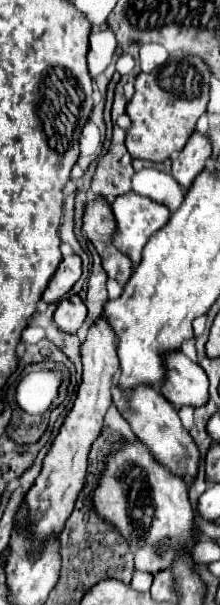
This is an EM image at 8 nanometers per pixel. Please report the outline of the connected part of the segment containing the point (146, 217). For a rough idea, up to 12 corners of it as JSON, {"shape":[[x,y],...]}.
{"shape":[[135,192],[115,198],[115,246],[137,266],[171,212]]}

